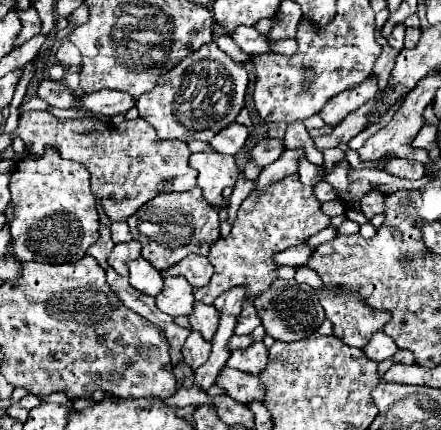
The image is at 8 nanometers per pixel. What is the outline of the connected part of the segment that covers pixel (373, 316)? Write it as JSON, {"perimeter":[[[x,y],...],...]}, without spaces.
{"perimeter":[[[327,288],[319,290],[319,302],[325,310],[327,320],[333,324],[333,336],[339,338],[343,344],[355,346],[355,348],[365,348],[365,344],[371,340],[371,334],[375,330],[381,330],[383,324],[391,316],[387,312],[379,312],[379,310],[371,310],[369,306],[363,306],[363,302],[359,302],[359,298],[347,298],[347,294],[333,296]]]}

